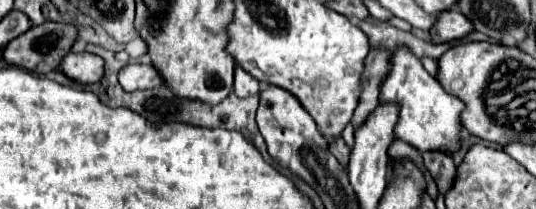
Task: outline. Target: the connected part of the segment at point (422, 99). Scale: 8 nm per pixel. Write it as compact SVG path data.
M400 47L398 51L392 53L392 67L382 83L382 93L380 93L380 103L388 101L400 105L396 137L410 143L420 153L442 151L454 155L462 147L460 115L464 111L464 103L458 97L446 93L442 85L434 77L430 77L430 73L406 47Z

